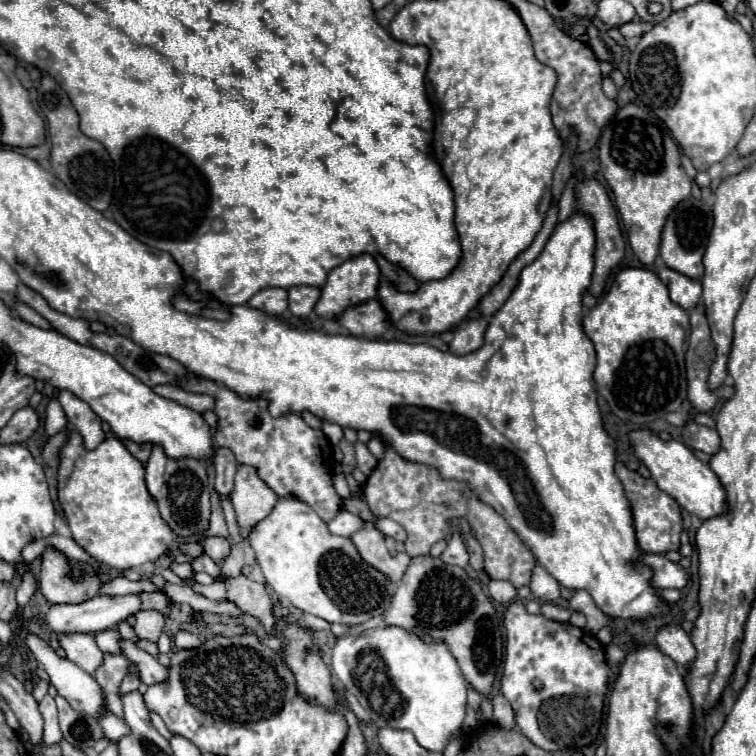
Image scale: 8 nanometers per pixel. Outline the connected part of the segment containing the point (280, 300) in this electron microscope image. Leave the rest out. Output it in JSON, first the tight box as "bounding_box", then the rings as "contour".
{"bounding_box":[248,288,288,316],"contour":[[[266,288],[248,300],[248,306],[270,316],[282,316],[288,310],[288,292],[284,288]]]}

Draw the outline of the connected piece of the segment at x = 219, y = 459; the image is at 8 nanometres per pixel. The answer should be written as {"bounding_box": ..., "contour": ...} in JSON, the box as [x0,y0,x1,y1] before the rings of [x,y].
{"bounding_box":[214,446,238,496],"contour":[[[224,446],[214,448],[214,466],[216,466],[216,492],[220,496],[228,496],[234,486],[234,474],[238,468],[238,462],[232,454],[232,450]]]}

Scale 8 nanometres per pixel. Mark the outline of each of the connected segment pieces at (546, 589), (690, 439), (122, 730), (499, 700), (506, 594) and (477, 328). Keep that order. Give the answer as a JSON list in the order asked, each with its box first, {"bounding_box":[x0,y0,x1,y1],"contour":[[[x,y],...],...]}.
[{"bounding_box":[530,564,560,602],"contour":[[[540,564],[534,566],[532,580],[530,580],[530,590],[532,590],[534,598],[538,598],[542,602],[554,602],[554,600],[560,598],[560,584]]]},{"bounding_box":[682,422,720,454],"contour":[[[688,422],[682,428],[682,440],[688,448],[702,450],[706,454],[714,454],[720,446],[720,436],[714,428],[700,426],[700,424],[694,424],[694,422]]]},{"bounding_box":[100,708,128,742],"contour":[[[106,708],[106,718],[100,720],[100,722],[102,722],[102,728],[104,728],[104,736],[110,738],[110,740],[116,740],[118,742],[124,734],[128,734],[128,726],[124,724],[124,720],[112,716],[108,712],[108,708]]]},{"bounding_box":[490,694,514,728],"contour":[[[498,694],[498,696],[490,698],[490,704],[494,708],[494,716],[492,716],[494,724],[504,726],[504,728],[512,728],[514,726],[514,712],[512,712],[510,702],[502,694]]]},{"bounding_box":[488,580,518,604],"contour":[[[490,580],[488,592],[490,592],[490,596],[496,602],[502,602],[502,604],[512,602],[516,598],[516,594],[518,594],[518,590],[514,588],[514,584],[508,582],[508,580]]]},{"bounding_box":[450,318,488,354],"contour":[[[474,318],[468,322],[462,322],[454,330],[454,338],[450,342],[450,352],[454,354],[470,354],[478,350],[484,344],[484,334],[488,328],[486,318]]]}]

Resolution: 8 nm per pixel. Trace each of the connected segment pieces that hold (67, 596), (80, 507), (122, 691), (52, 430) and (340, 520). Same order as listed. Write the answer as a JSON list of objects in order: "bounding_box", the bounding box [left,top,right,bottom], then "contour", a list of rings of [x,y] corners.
[{"bounding_box":[38,546,100,604],"contour":[[[46,546],[42,552],[42,572],[38,584],[48,604],[78,604],[98,594],[100,578],[94,572],[82,572],[80,578],[72,578],[70,564],[72,560],[54,546]]]},{"bounding_box":[58,426,174,570],"contour":[[[72,426],[68,430],[68,444],[60,452],[58,500],[68,518],[72,538],[90,556],[114,570],[154,562],[170,548],[174,532],[162,520],[158,502],[146,488],[144,464],[116,436],[106,438],[94,450],[86,450],[80,432],[74,432]]]},{"bounding_box":[118,674,140,696],"contour":[[[126,674],[124,680],[122,680],[122,684],[120,684],[120,688],[118,688],[118,694],[126,696],[126,694],[138,690],[138,686],[140,686],[140,680],[136,678],[136,674]]]},{"bounding_box":[44,398,68,438],"contour":[[[52,398],[50,404],[48,404],[48,408],[46,408],[46,424],[44,424],[46,436],[50,438],[50,436],[54,436],[56,432],[64,430],[64,428],[66,428],[66,422],[68,422],[68,420],[64,418],[64,410],[62,410],[62,406],[58,404],[56,398]]]},{"bounding_box":[328,510,366,536],"contour":[[[342,510],[342,512],[336,516],[334,522],[328,522],[330,532],[340,534],[340,536],[350,536],[352,532],[356,532],[356,530],[360,530],[360,528],[364,528],[364,526],[366,526],[366,522],[362,522],[358,516],[354,516],[354,514],[346,512],[346,510]]]}]

